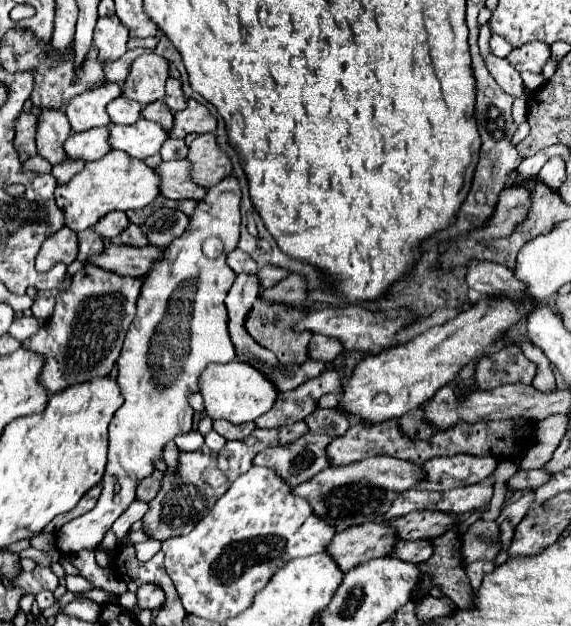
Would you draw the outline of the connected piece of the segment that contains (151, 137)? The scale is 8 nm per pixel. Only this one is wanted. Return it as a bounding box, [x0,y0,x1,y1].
[109,118,169,160]

